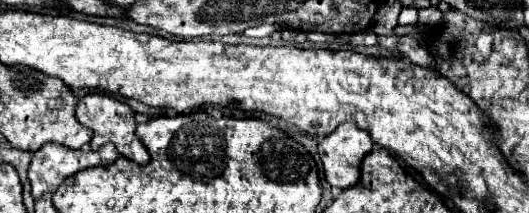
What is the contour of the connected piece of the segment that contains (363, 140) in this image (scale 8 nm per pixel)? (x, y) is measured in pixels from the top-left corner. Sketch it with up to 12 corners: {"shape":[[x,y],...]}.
{"shape":[[345,122],[319,142],[325,180],[347,188],[373,150],[365,130]]}

